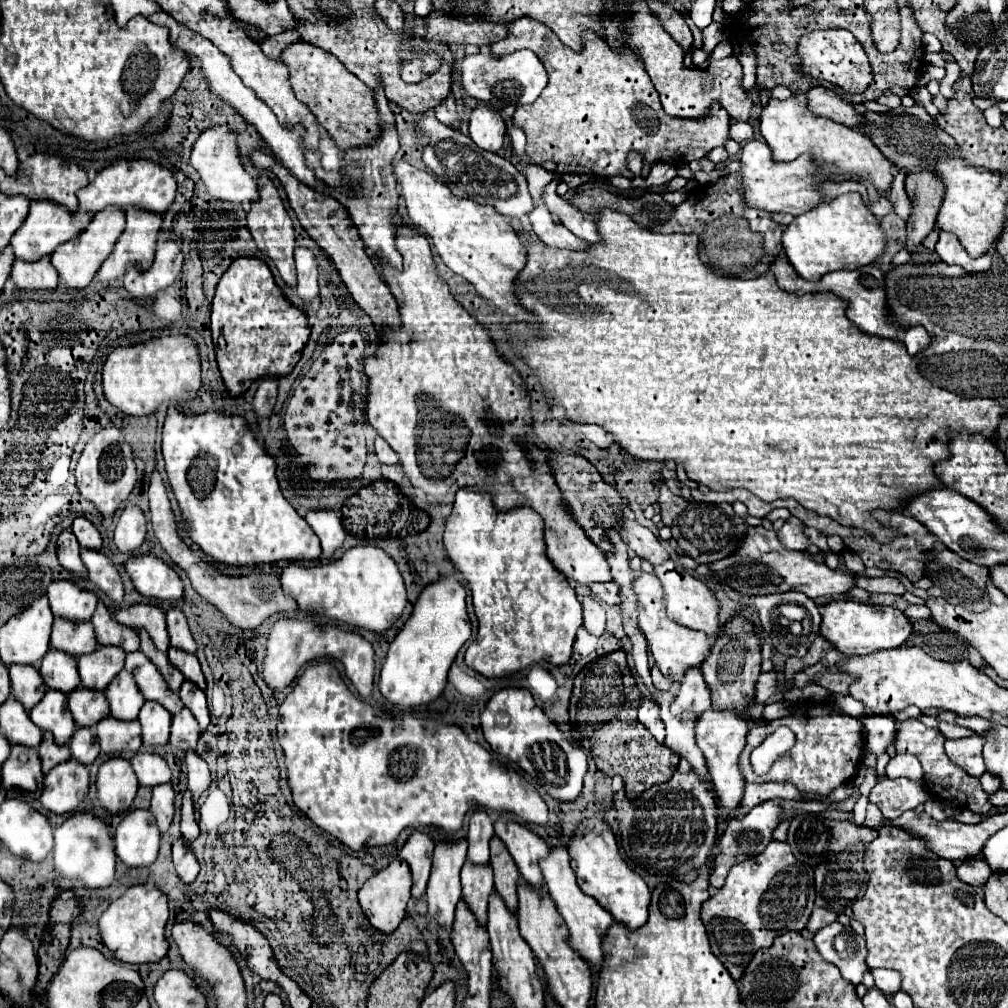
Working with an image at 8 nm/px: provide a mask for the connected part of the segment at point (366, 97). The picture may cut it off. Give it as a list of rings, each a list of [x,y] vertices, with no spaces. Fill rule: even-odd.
[[[300,41],[288,45],[281,52],[281,62],[289,68],[289,82],[297,100],[307,104],[339,148],[347,150],[351,146],[363,146],[363,142],[371,142],[371,138],[375,138],[379,116],[375,114],[375,102],[371,102],[371,90],[333,54]]]

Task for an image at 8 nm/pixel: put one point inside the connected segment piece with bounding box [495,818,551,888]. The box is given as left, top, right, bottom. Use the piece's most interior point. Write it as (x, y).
(526, 847)

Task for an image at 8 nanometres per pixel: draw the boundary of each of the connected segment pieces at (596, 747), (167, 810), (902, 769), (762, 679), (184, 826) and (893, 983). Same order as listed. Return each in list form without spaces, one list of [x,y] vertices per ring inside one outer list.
[[[629,690],[629,694],[633,694],[633,700],[629,702],[629,706],[633,710],[619,710],[619,714],[615,714],[615,718],[611,718],[609,722],[599,726],[599,734],[595,734],[595,728],[585,730],[583,734],[579,734],[581,738],[575,738],[575,742],[579,742],[579,746],[583,746],[595,760],[597,768],[607,774],[607,776],[621,776],[625,782],[625,792],[627,794],[637,794],[643,792],[647,788],[651,788],[653,784],[661,784],[667,782],[667,778],[673,776],[673,772],[679,766],[679,756],[671,754],[671,750],[667,750],[663,744],[659,744],[655,738],[651,738],[651,734],[647,734],[647,730],[635,722],[637,720],[637,698],[641,700],[639,690]]]
[[[163,784],[163,786],[155,786],[153,788],[153,798],[151,798],[151,814],[157,820],[159,832],[167,832],[167,828],[171,826],[173,820],[173,788],[171,784]]]
[[[895,754],[887,764],[887,776],[889,778],[905,776],[913,782],[923,782],[923,768],[913,754]]]
[[[761,672],[759,674],[759,680],[755,684],[755,702],[765,704],[775,692],[777,692],[775,672]]]
[[[189,792],[183,794],[183,806],[181,806],[181,834],[183,840],[193,842],[199,836],[199,826],[195,822],[195,814],[193,814],[193,802]]]
[[[873,968],[871,970],[873,978],[875,978],[875,986],[881,992],[897,992],[901,988],[901,978],[895,970],[887,970],[887,968]]]

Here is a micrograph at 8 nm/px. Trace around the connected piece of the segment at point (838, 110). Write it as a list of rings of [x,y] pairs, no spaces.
[[[823,86],[809,88],[805,96],[807,96],[807,108],[815,116],[831,118],[845,126],[855,126],[855,122],[859,122],[859,114],[853,110],[853,106]]]

